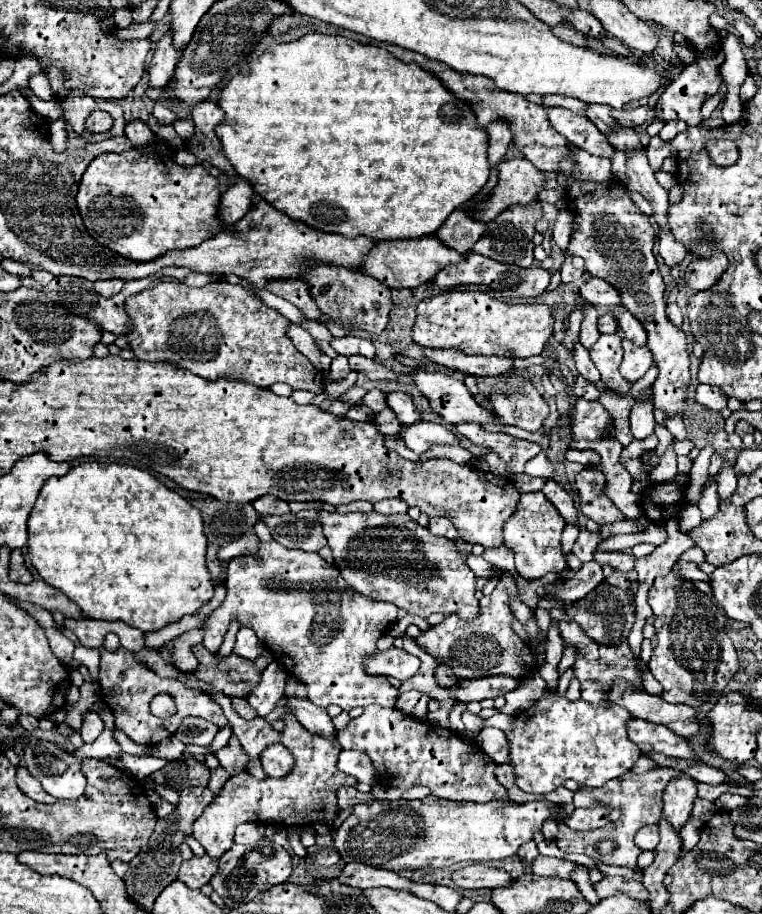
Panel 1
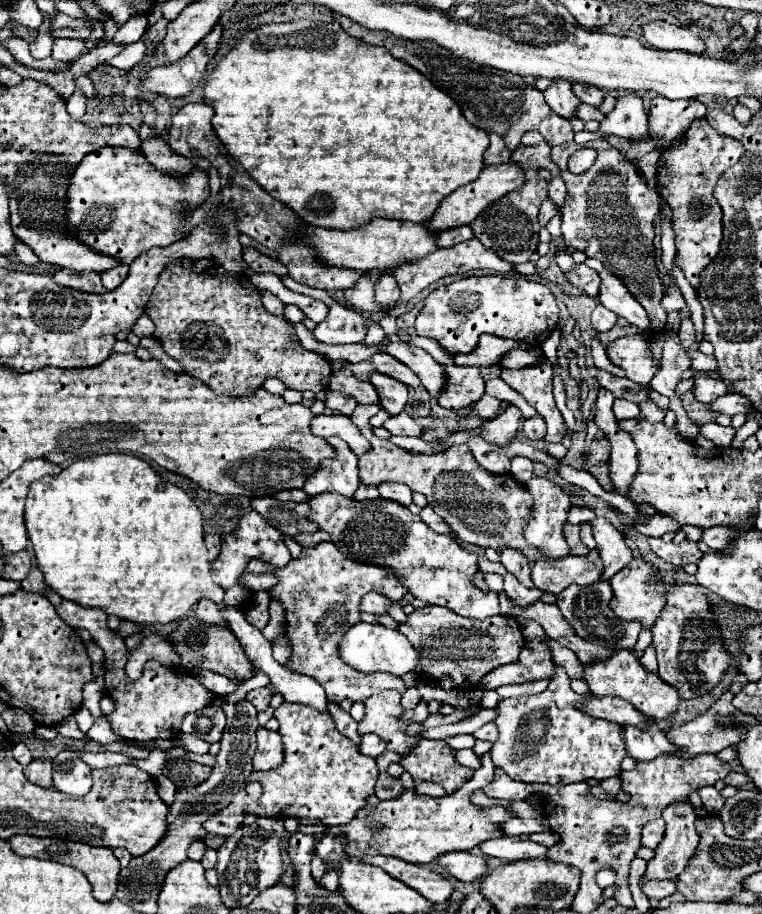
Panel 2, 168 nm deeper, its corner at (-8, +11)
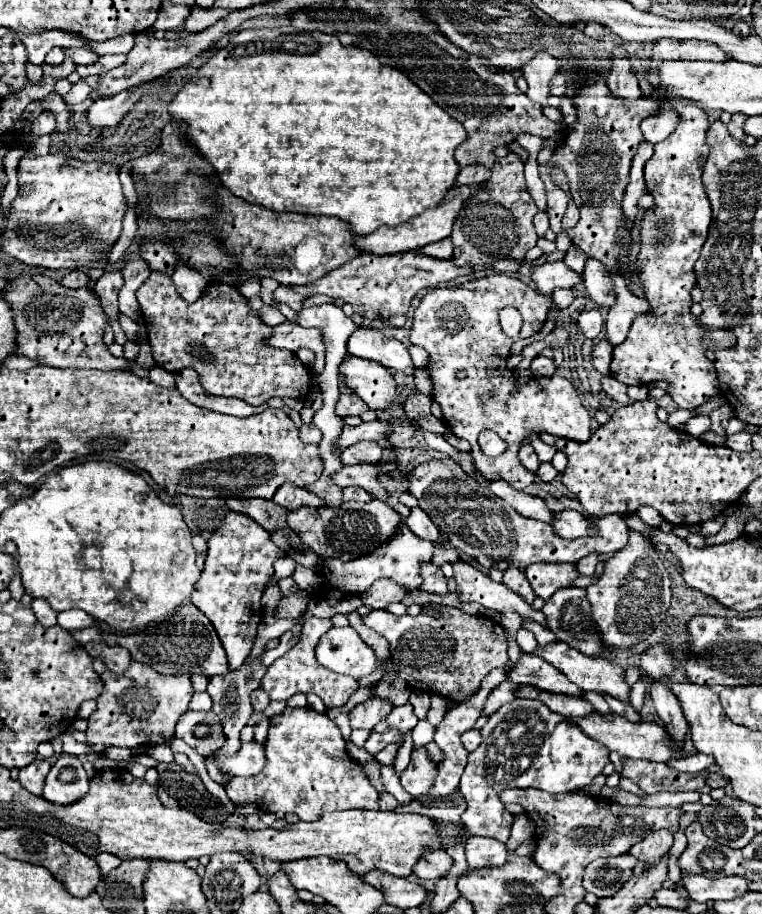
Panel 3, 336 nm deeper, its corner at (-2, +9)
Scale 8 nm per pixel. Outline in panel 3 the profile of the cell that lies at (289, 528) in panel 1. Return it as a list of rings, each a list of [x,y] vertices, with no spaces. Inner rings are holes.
[[[227,499],[227,505],[231,511],[239,511],[243,515],[249,515],[253,521],[257,521],[265,531],[277,531],[287,529],[287,515],[285,507],[277,507],[269,499]]]

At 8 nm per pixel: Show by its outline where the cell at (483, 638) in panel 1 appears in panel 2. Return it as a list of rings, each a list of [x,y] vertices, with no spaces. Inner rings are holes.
[[[425,605],[423,609],[415,609],[415,613],[411,613],[405,623],[399,623],[397,629],[421,653],[419,663],[413,669],[415,675],[425,681],[443,681],[449,677],[453,681],[453,687],[461,691],[479,687],[481,679],[499,665],[515,663],[519,649],[525,645],[521,627],[513,617],[499,615],[483,621],[463,619],[439,605]]]

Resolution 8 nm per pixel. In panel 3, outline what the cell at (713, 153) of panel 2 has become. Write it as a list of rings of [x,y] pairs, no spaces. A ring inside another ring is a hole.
[[[679,107],[679,117],[681,123],[677,129],[655,145],[655,153],[645,165],[645,183],[655,199],[655,209],[649,211],[641,223],[637,265],[645,297],[653,311],[637,317],[627,339],[613,349],[611,373],[625,385],[669,381],[673,401],[683,409],[693,409],[719,393],[717,373],[713,361],[705,357],[705,349],[731,347],[735,337],[725,329],[707,335],[699,321],[689,315],[691,289],[695,287],[693,265],[701,255],[711,223],[711,205],[701,183],[705,155],[709,155],[705,143],[709,121],[707,113],[699,107]]]

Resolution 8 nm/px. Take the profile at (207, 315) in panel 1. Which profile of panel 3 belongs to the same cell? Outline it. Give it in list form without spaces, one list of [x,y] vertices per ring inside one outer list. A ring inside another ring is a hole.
[[[151,271],[147,281],[137,289],[137,301],[153,347],[153,359],[159,367],[171,373],[191,367],[197,371],[207,393],[237,397],[255,407],[271,397],[305,399],[305,395],[309,395],[313,377],[309,367],[305,367],[291,351],[265,347],[271,325],[259,319],[249,307],[249,301],[235,287],[211,283],[195,303],[183,305],[183,297],[169,287],[169,281],[169,275]]]

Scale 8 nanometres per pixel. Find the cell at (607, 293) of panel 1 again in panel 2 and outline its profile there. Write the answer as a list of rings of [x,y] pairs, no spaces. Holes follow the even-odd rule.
[[[583,263],[575,265],[573,269],[569,269],[565,273],[565,279],[573,287],[577,287],[579,291],[591,293],[591,297],[597,297],[597,293],[599,293],[599,275],[593,269],[589,269],[587,265],[583,265]]]

